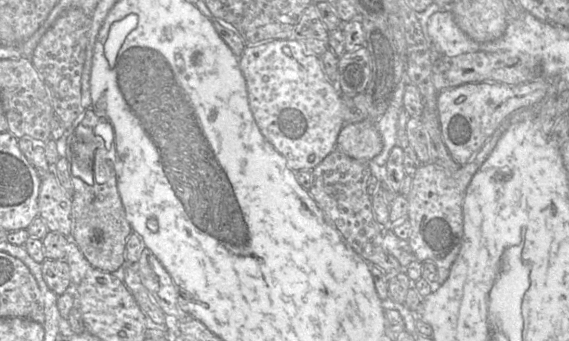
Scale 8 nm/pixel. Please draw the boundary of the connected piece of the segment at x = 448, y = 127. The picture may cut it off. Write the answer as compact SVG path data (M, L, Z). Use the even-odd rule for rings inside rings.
M538 77L519 85L466 83L438 92L437 108L442 137L452 158L460 165L469 162L503 122L519 109L539 103L549 88L550 80Z

